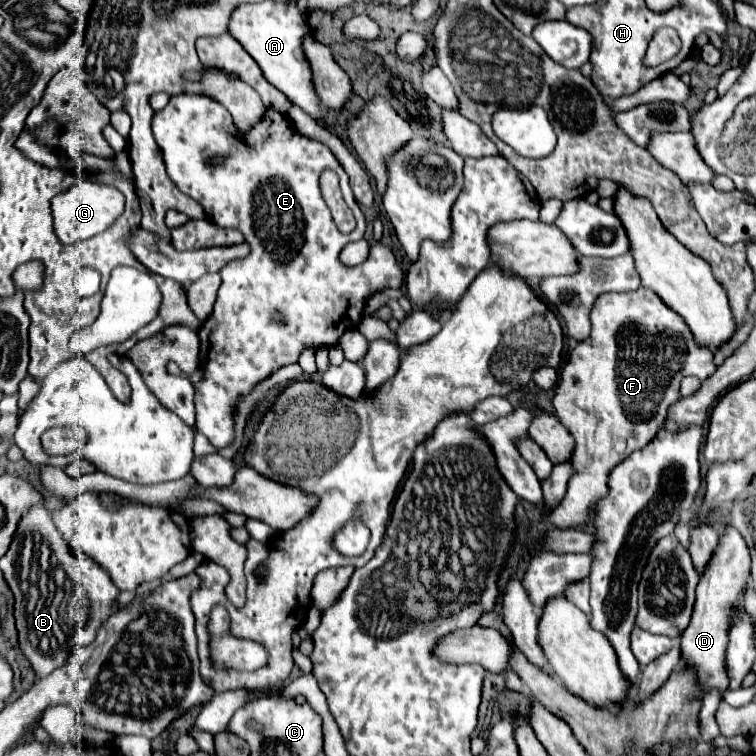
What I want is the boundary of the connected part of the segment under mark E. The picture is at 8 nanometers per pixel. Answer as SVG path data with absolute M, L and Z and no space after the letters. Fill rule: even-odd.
M178 94L178 96L172 96L172 98L170 98L170 102L166 104L166 108L162 108L160 112L154 114L152 132L154 132L156 144L162 148L164 162L166 162L166 172L168 172L168 176L172 178L172 182L174 182L184 194L188 194L190 198L198 200L198 202L204 206L206 216L212 218L218 226L238 228L238 230L244 234L246 242L250 244L250 256L240 258L240 260L234 260L234 262L228 262L228 264L220 270L222 286L220 286L220 290L218 290L218 298L216 298L216 302L214 302L214 310L212 310L212 314L208 316L208 320L202 322L202 326L200 326L200 330L198 330L202 380L198 380L198 382L194 384L194 390L196 390L196 398L194 398L194 400L196 400L196 426L198 426L198 430L202 430L202 434L206 434L206 438L208 438L216 448L224 448L224 446L230 446L230 444L234 442L234 412L236 412L236 406L238 406L238 402L240 402L242 396L250 394L250 390L252 390L256 384L260 384L262 380L266 380L268 376L272 376L272 374L274 374L276 370L280 370L282 366L296 364L304 348L314 348L314 350L318 350L318 348L324 348L324 346L326 346L326 348L336 346L338 340L340 340L340 336L342 336L342 332L346 332L348 328L356 328L356 326L360 324L362 312L364 312L364 306L366 306L366 300L368 300L370 296L378 294L378 292L384 292L386 288L400 288L402 282L404 282L404 272L402 272L400 264L396 262L392 250L390 250L386 244L380 244L380 242L370 244L370 254L368 254L368 258L366 258L362 264L358 264L358 266L344 266L344 264L338 260L338 254L340 254L340 250L344 248L344 244L358 241L364 237L366 231L364 214L362 214L359 204L356 204L354 194L352 194L352 190L350 190L350 186L348 186L348 176L346 176L346 172L342 170L342 166L338 164L338 160L334 158L334 154L332 154L324 144L320 144L320 142L316 142L316 140L310 140L310 138L302 136L300 132L296 132L294 124L288 120L288 116L284 116L284 114L280 114L280 112L276 112L276 110L268 110L268 112L264 114L262 122L256 124L256 128L252 128L250 132L242 134L242 132L234 126L230 112L228 112L220 102L212 100L210 96ZM214 154L228 154L228 158L226 158L226 162L224 162L222 166L210 166L208 160L210 160ZM326 168L334 170L334 172L340 176L340 186L342 186L344 200L346 200L346 204L348 204L348 206L352 208L352 212L354 212L356 228L353 232L350 232L350 234L342 234L342 232L336 228L336 224L334 224L334 220L332 220L332 216L330 216L330 210L328 210L328 206L326 206L326 202L324 202L324 198L322 198L322 194L320 194L318 178L320 178L322 170L326 170Z

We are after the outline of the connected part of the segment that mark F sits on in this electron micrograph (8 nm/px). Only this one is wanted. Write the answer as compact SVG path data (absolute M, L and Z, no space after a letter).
M644 286L634 292L600 294L598 302L594 302L592 306L590 318L592 334L572 350L566 366L562 368L552 400L558 420L576 440L576 448L572 454L574 474L568 482L568 492L556 506L556 510L552 510L548 516L552 528L558 530L576 528L592 520L598 498L606 496L610 470L618 466L618 462L626 460L634 450L646 446L664 426L670 406L680 400L682 378L696 376L698 380L706 380L716 370L712 362L712 352L698 346L684 320L676 312L668 310L666 304L662 304L662 300Z

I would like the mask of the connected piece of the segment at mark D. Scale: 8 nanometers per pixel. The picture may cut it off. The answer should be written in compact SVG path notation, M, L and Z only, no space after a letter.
M726 528L696 588L696 604L694 604L690 626L681 635L682 662L698 670L702 692L708 692L710 688L718 688L722 692L728 688L728 676L724 666L724 652L728 646L726 632L732 622L732 604L742 598L742 592L748 586L748 580L750 580L748 546L738 530Z

